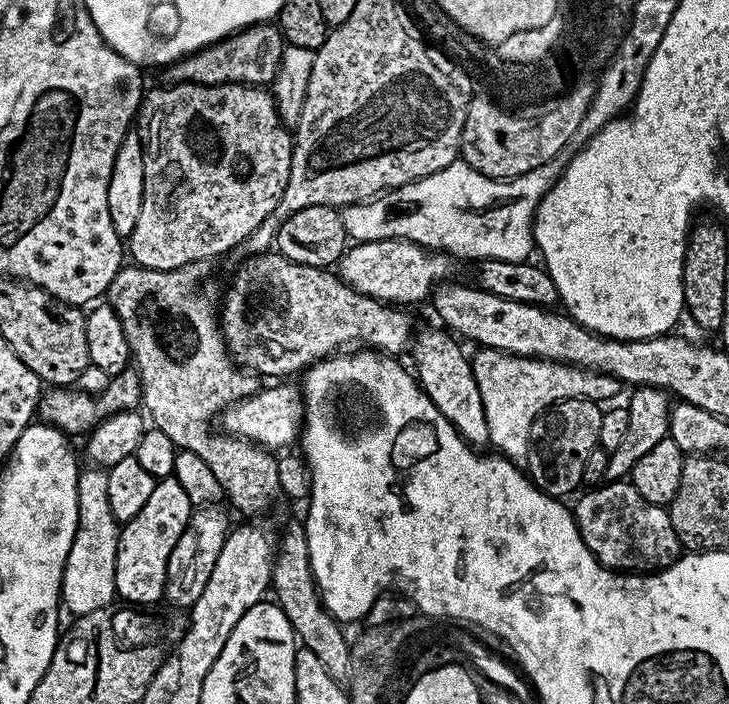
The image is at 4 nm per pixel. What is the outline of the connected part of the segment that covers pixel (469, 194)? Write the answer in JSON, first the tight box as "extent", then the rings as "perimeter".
{"extent":[343,155,566,262],"perimeter":[[[563,155],[556,156],[548,163],[516,176],[513,180],[490,180],[486,174],[478,174],[463,158],[457,158],[450,166],[438,170],[421,180],[403,184],[401,188],[392,189],[391,199],[396,199],[396,208],[384,208],[383,199],[373,198],[362,204],[349,204],[343,209],[344,225],[349,237],[366,240],[408,240],[425,250],[436,254],[457,256],[460,260],[501,260],[518,262],[534,252],[532,222],[537,206],[545,192],[552,188],[560,177],[566,163]]]}

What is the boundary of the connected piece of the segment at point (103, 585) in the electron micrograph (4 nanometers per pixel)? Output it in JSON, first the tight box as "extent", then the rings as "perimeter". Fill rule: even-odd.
{"extent":[61,468,120,617],"perimeter":[[[97,468],[83,469],[78,480],[78,522],[79,530],[75,532],[70,554],[67,555],[66,566],[63,568],[63,586],[61,588],[61,603],[65,611],[73,617],[85,616],[94,610],[108,608],[116,598],[116,562],[117,548],[120,541],[120,524],[110,510],[110,500],[107,495],[109,481],[107,471]]]}

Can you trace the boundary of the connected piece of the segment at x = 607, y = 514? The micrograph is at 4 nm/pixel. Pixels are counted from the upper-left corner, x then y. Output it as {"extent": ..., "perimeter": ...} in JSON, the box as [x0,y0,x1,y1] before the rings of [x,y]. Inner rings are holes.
{"extent":[574,482,682,574],"perimeter":[[[605,482],[588,490],[588,493],[574,504],[576,525],[582,534],[582,542],[594,554],[594,558],[602,566],[613,570],[623,570],[629,574],[647,574],[669,568],[682,555],[680,539],[674,534],[674,526],[668,517],[668,508],[662,504],[646,502],[638,490],[634,490],[631,482]]]}

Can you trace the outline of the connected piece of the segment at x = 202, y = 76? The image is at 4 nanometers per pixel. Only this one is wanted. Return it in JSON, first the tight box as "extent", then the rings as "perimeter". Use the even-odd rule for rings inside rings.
{"extent":[167,23,286,86],"perimeter":[[[275,23],[253,24],[225,40],[202,48],[192,55],[167,65],[168,80],[173,84],[254,84],[268,86],[275,81],[286,55],[286,41]]]}

